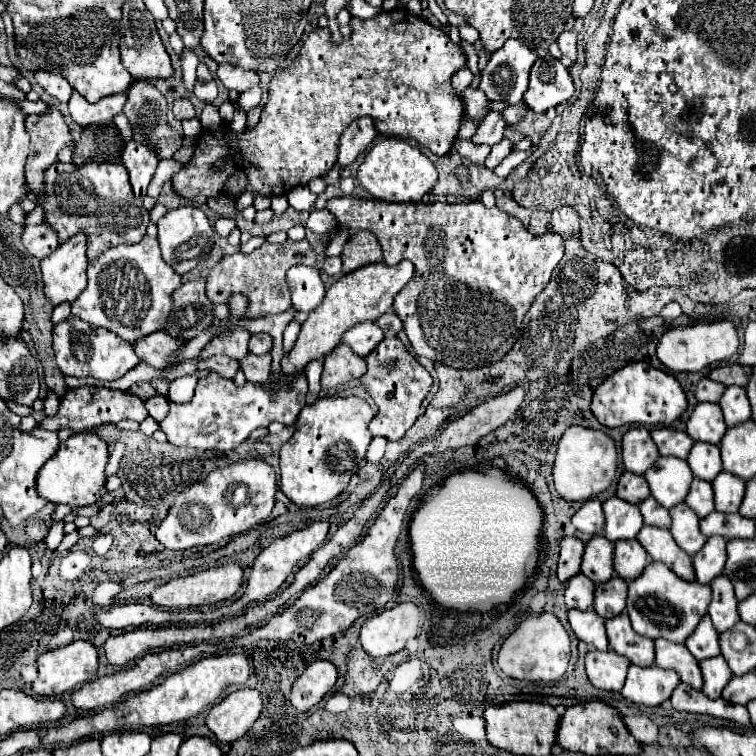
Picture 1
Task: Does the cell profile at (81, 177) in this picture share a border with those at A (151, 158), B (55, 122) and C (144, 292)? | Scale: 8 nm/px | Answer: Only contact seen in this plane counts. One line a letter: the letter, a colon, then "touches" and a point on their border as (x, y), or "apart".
A: touches (129, 182)
B: touches (43, 172)
C: touches (118, 245)

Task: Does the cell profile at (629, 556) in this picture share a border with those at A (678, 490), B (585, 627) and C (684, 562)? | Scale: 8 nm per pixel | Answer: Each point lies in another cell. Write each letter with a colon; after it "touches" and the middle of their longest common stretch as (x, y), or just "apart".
A: apart
B: apart
C: touches (643, 547)

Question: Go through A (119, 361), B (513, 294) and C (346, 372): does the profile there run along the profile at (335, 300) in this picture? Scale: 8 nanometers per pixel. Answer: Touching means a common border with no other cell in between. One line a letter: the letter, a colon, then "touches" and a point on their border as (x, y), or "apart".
A: apart
B: touches (407, 282)
C: touches (331, 350)

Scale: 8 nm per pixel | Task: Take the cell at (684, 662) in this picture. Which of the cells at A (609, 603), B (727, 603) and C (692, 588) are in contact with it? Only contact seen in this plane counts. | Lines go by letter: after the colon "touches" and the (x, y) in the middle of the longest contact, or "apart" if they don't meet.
A: apart
B: apart
C: touches (669, 640)

